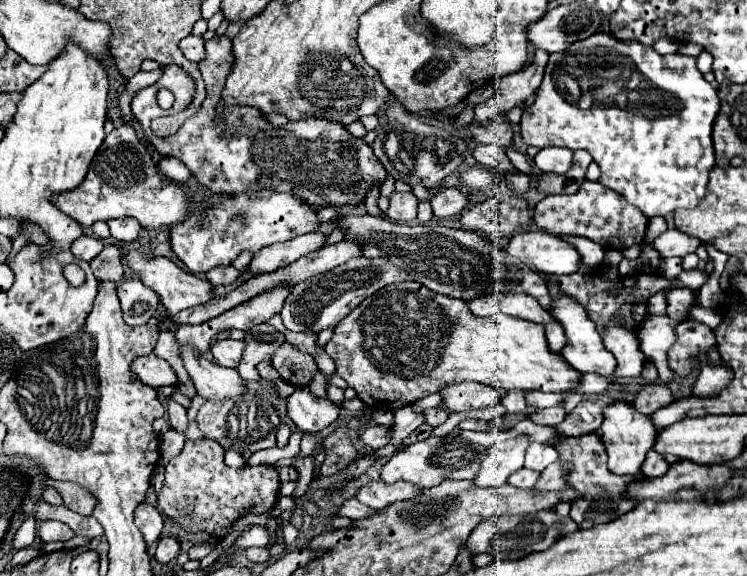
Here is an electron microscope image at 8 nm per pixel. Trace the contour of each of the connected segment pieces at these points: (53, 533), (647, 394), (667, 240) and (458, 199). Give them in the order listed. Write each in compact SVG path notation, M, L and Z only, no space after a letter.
M43 520L39 524L39 538L43 542L51 542L51 540L61 540L61 542L67 542L75 536L75 532L63 524L63 522L57 522L57 520Z
M647 384L641 388L641 392L635 396L635 400L631 400L633 408L639 410L641 414L653 414L671 402L673 402L671 390L665 384Z
M667 230L653 242L661 256L687 256L695 252L699 244L701 242L695 236L687 236L679 230Z
M447 188L447 190L439 192L439 194L433 194L433 198L431 198L433 214L437 218L459 214L469 204L469 198L471 198L471 194L465 194L459 188Z

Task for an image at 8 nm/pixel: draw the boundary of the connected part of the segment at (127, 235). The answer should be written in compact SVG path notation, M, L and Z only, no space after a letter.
M117 218L117 220L107 220L107 226L111 230L111 236L117 242L133 242L139 236L141 224L133 218Z

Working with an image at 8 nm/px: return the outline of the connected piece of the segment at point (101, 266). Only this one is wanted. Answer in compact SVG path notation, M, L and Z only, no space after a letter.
M107 244L95 260L91 260L91 268L95 272L97 280L113 280L121 282L125 270L123 270L123 250L119 246Z

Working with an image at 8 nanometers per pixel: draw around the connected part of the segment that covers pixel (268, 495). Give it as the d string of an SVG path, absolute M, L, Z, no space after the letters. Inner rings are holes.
M187 440L181 454L165 468L165 482L157 492L157 506L189 534L205 532L223 540L239 518L247 514L269 514L275 508L281 486L277 470L265 464L229 468L223 460L223 452L215 440ZM187 522L195 528L187 528Z

